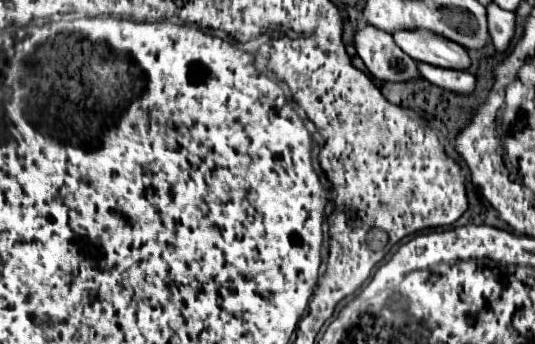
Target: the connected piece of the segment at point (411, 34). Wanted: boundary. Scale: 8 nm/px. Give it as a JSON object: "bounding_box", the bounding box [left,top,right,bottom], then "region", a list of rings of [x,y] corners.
{"bounding_box":[392,28,470,70],"region":[[[426,28],[396,30],[392,32],[392,38],[414,60],[430,62],[434,66],[460,68],[460,70],[466,70],[470,66],[466,48],[462,48],[456,42],[450,42],[448,38],[432,30]]]}

